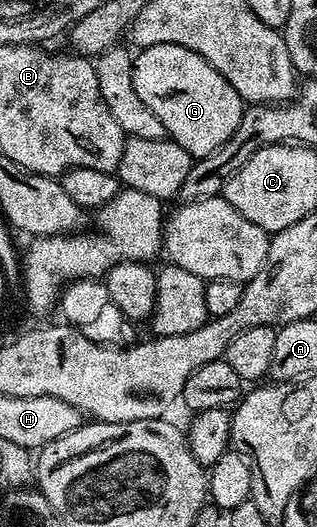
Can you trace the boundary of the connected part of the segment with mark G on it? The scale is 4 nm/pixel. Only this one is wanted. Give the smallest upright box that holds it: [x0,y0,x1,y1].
[133,45,246,160]

